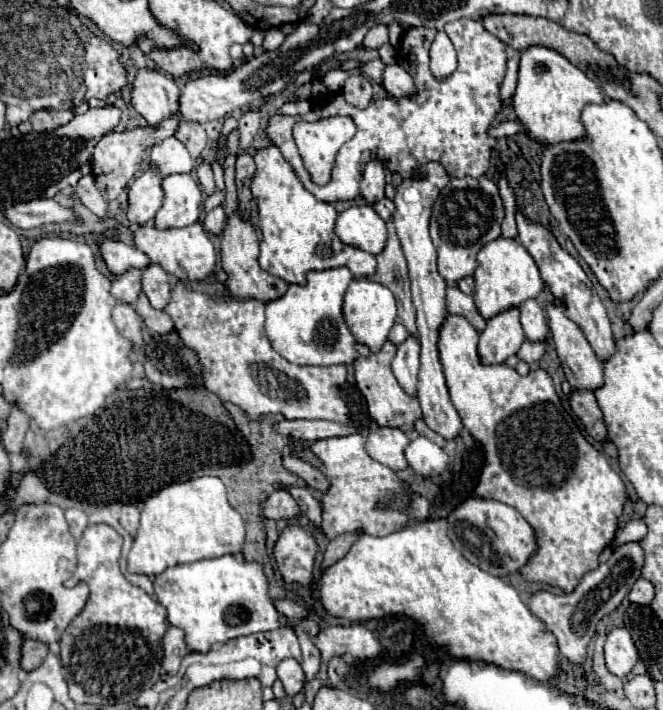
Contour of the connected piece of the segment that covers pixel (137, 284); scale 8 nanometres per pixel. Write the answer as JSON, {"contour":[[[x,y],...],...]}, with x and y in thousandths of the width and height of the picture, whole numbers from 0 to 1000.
{"contour":[[[196,377],[193,383],[187,383],[184,389],[178,389],[178,392],[169,397],[166,414],[169,414],[178,425],[202,428],[202,425],[208,423],[211,406],[214,406],[214,383],[211,383],[208,377]]]}

